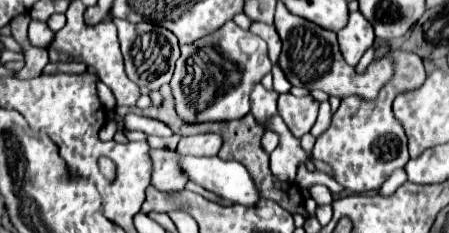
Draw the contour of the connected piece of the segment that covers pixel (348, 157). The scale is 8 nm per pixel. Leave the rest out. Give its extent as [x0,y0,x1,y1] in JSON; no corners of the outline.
[314,47,426,193]

